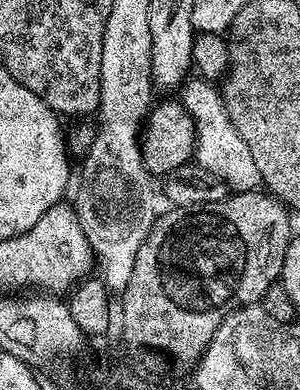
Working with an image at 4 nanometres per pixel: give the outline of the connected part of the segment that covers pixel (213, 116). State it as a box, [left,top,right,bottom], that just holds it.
[180,76,262,192]

